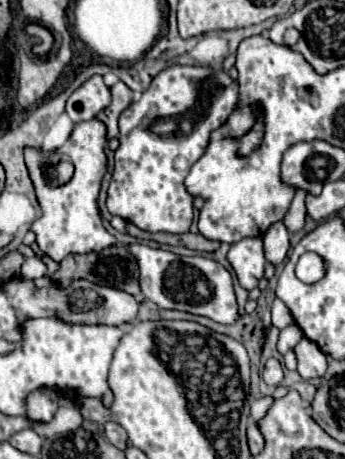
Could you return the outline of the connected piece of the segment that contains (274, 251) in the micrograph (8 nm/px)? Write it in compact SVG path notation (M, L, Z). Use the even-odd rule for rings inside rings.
M276 221L270 225L270 229L264 233L264 249L266 259L274 265L280 265L288 253L290 247L290 233L282 221Z

